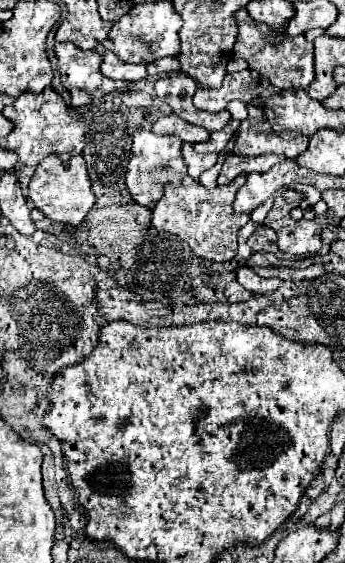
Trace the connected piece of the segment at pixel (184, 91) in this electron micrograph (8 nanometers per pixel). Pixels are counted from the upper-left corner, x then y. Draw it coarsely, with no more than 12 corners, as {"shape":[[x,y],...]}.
{"shape":[[183,72],[155,80],[155,94],[189,124],[209,132],[231,120],[229,110],[203,112],[191,102],[197,82]]}

